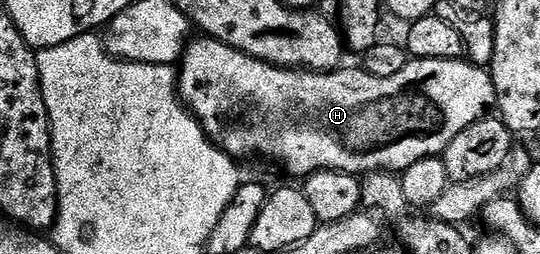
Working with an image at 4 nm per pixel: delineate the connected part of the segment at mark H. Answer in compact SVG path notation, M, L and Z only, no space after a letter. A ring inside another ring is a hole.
M199 38L189 42L178 60L180 102L200 122L209 139L233 159L243 161L261 155L284 163L290 174L299 177L316 171L341 171L357 177L373 171L403 173L418 161L443 156L454 137L496 106L491 74L464 59L412 59L395 77L374 77L359 66L344 65L334 71L275 67L217 39Z

